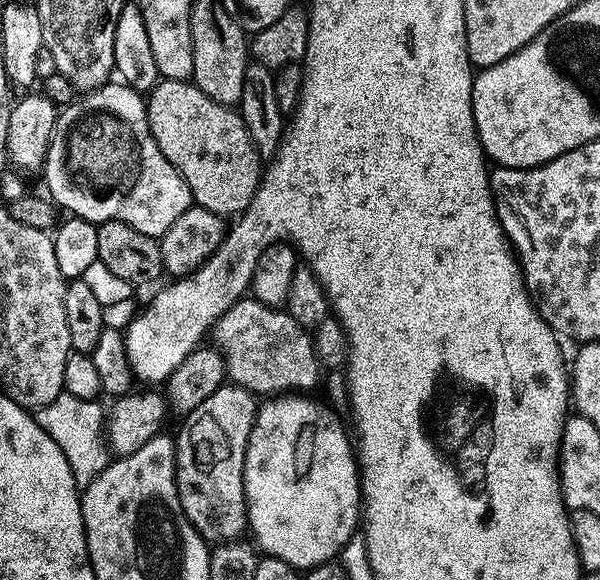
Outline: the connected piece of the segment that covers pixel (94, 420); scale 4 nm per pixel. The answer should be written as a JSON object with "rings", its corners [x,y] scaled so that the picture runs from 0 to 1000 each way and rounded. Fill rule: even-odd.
{"rings":[[[107,676],[57,709],[65,736],[88,752],[88,766],[108,779],[108,793],[115,793],[125,834],[133,841],[148,836],[178,805],[182,795],[182,771],[175,760],[175,707],[163,697],[163,691],[130,688],[128,683]]]}

